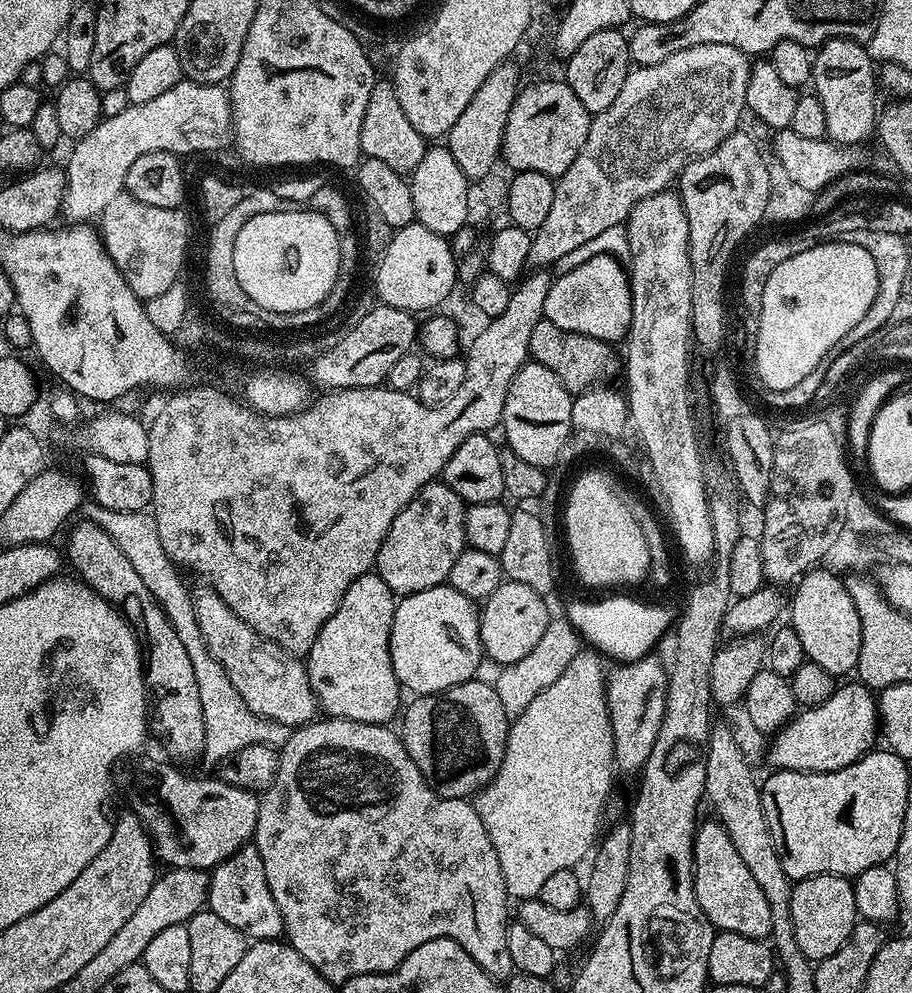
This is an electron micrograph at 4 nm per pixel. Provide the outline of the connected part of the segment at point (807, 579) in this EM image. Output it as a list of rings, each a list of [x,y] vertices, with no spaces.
[[[817,566],[795,581],[795,588],[796,593],[790,596],[790,626],[802,641],[805,657],[822,666],[822,670],[831,676],[840,678],[843,672],[851,673],[858,662],[862,646],[862,626],[843,579],[827,572],[824,566]]]

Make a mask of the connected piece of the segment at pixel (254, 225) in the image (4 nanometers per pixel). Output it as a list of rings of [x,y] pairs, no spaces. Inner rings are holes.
[[[285,210],[282,212],[271,212],[270,214],[258,214],[254,218],[250,218],[250,222],[246,222],[246,226],[242,226],[238,230],[238,238],[234,242],[234,274],[238,274],[238,282],[242,286],[242,290],[246,290],[246,294],[260,308],[265,308],[271,312],[300,312],[318,306],[328,297],[340,273],[340,257],[342,255],[342,247],[340,248],[341,233],[336,232],[334,226],[330,226],[330,222],[326,222],[326,218],[322,214],[311,210],[303,210],[304,212],[292,211]]]

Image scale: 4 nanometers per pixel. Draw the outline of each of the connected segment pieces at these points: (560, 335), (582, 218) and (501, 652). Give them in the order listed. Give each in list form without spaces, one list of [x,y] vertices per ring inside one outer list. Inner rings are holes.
[[[542,319],[530,334],[528,355],[535,363],[546,366],[562,382],[567,392],[579,394],[599,385],[607,376],[617,375],[618,356],[612,353],[613,345],[596,337],[563,332],[554,323]]]
[[[717,44],[690,46],[690,50],[678,50],[678,54],[670,54],[670,58],[657,64],[633,67],[629,71],[626,82],[622,82],[622,90],[618,90],[618,98],[614,98],[614,102],[610,102],[610,106],[606,106],[606,110],[593,115],[590,134],[586,134],[586,142],[582,142],[582,150],[578,150],[578,158],[574,158],[570,170],[566,170],[566,174],[562,174],[555,181],[554,203],[550,206],[550,214],[546,217],[546,222],[542,222],[542,226],[538,226],[536,231],[531,233],[529,265],[555,266],[558,258],[570,254],[570,250],[578,250],[578,246],[586,246],[586,242],[590,242],[590,238],[598,238],[598,234],[603,232],[611,233],[612,228],[618,227],[619,224],[621,227],[627,221],[630,210],[639,200],[652,196],[656,192],[665,191],[671,185],[668,183],[671,180],[673,183],[683,172],[684,165],[695,160],[697,156],[705,156],[707,152],[719,146],[727,136],[731,136],[733,132],[737,131],[741,127],[740,115],[745,115],[746,112],[746,86],[750,82],[751,73],[752,64],[747,52],[738,50],[734,46],[718,46]]]
[[[513,580],[500,583],[479,609],[480,647],[483,655],[487,659],[489,656],[496,666],[516,663],[525,658],[541,641],[550,621],[548,604],[544,600],[547,599],[541,593],[530,590],[530,586],[522,586]]]

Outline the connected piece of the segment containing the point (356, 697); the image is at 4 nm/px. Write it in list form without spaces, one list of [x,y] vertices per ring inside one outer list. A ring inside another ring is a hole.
[[[371,571],[352,583],[350,590],[346,590],[338,610],[320,627],[318,638],[314,638],[314,646],[306,657],[306,667],[317,705],[323,711],[325,708],[329,717],[382,725],[392,722],[388,720],[394,719],[395,716],[397,719],[402,708],[402,689],[392,669],[388,645],[397,603],[397,597],[390,590],[390,586],[386,586],[386,582],[382,582],[382,578],[376,575],[375,571]]]

